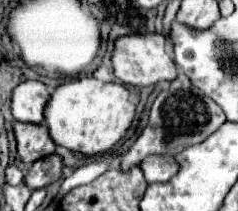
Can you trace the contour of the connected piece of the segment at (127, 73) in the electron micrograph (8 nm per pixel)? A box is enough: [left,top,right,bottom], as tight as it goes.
[113,33,177,87]

